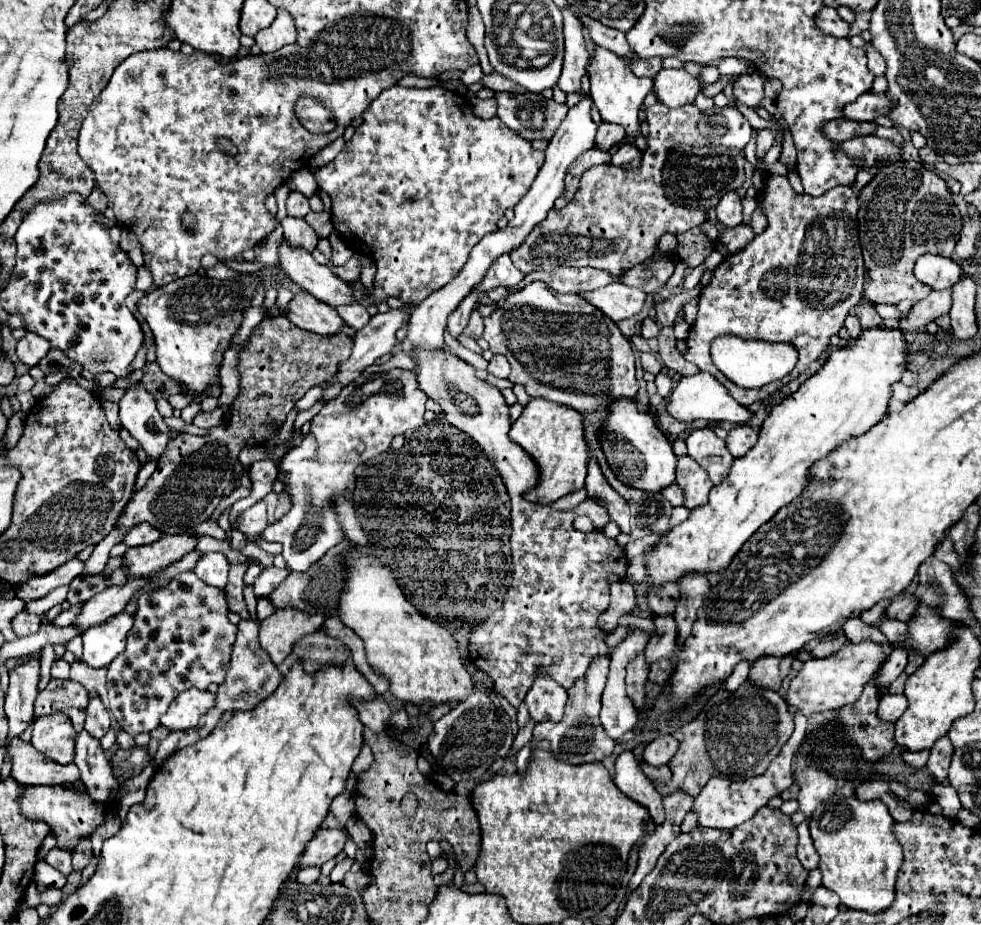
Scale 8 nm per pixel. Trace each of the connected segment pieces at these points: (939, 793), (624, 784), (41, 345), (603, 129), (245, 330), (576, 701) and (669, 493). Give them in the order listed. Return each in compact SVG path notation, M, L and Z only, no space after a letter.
M935 785L931 789L931 793L933 793L933 799L943 807L943 815L949 819L955 819L957 813L961 811L957 791L951 785Z
M625 751L619 755L617 759L617 775L615 775L615 785L629 797L633 799L635 803L643 805L653 823L655 825L661 825L665 815L663 815L663 805L661 805L661 795L657 793L657 789L653 787L653 783L645 777L645 773L641 771L639 763L635 761L633 753Z
M27 333L27 337L23 337L17 343L17 357L21 363L29 365L29 367L37 367L39 361L49 353L49 343L45 339L39 339L39 335L31 335Z
M601 123L597 127L597 137L595 137L595 145L603 151L607 151L609 147L617 145L619 141L623 141L625 131L619 125L611 125L611 123Z
M253 306L243 311L243 321L241 327L237 330L237 333L232 339L231 347L243 343L245 339L249 338L254 327L263 320L264 312L264 309L254 309Z
M597 655L591 661L591 667L587 669L587 675L583 679L577 679L567 689L569 699L567 699L567 707L565 707L565 717L561 721L537 723L537 727L533 731L533 749L535 749L535 743L547 739L551 743L553 757L559 759L559 761L571 763L571 765L583 765L583 763L601 761L601 759L609 757L613 753L611 743L615 743L615 741L607 737L607 733L605 733L605 729L601 727L601 721L599 721L601 693L605 689L607 675L609 675L609 655Z
M671 483L671 485L665 487L665 489L661 489L661 493L663 493L663 497L665 497L671 505L681 505L681 503L683 503L683 491L679 491L679 487L677 487L675 483Z

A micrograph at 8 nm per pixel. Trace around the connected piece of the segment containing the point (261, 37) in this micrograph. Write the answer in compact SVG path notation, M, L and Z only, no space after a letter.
M279 11L273 25L259 31L259 35L255 35L255 41L263 53L271 53L275 49L281 49L283 45L295 43L295 39L297 39L297 31L287 11Z

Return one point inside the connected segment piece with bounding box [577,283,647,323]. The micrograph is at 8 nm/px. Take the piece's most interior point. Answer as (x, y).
(617, 301)

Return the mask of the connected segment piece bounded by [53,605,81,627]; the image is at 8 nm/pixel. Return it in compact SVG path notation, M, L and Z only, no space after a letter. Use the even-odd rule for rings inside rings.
M73 605L69 611L63 611L57 619L55 619L55 627L67 627L67 625L71 625L75 619L77 619L77 615L79 615L79 611L81 611L81 607L79 605Z

